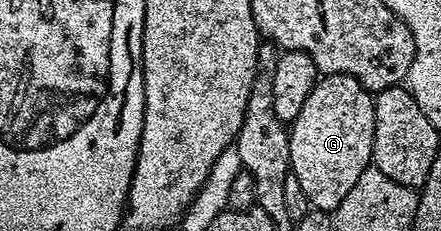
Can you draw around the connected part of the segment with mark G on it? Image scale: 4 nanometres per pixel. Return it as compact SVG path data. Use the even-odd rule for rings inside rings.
M344 73L320 76L301 115L289 125L291 176L301 182L311 208L334 211L349 195L353 183L361 179L361 171L371 165L374 126L375 98L362 83Z

